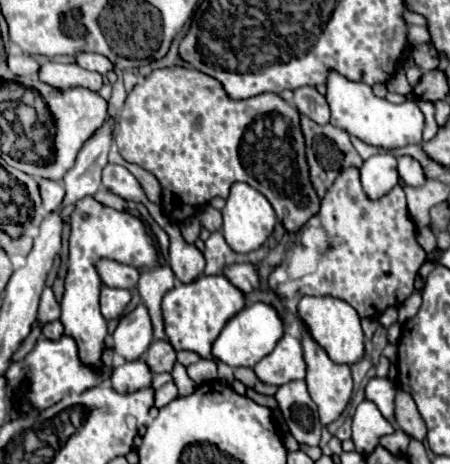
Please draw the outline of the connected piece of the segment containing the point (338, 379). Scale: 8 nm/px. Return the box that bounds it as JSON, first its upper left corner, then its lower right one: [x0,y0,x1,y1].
[300,323,352,427]

